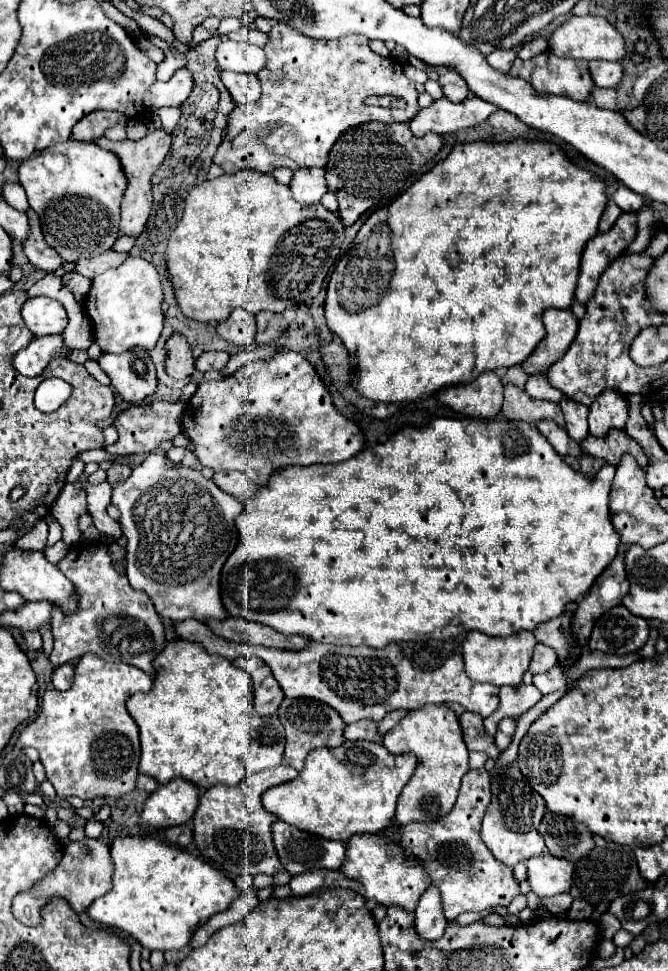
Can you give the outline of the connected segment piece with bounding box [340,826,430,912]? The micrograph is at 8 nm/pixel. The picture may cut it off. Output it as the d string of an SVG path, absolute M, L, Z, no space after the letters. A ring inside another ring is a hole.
M394 826L382 834L358 834L346 842L346 856L340 872L350 880L358 880L364 886L364 898L376 900L382 906L400 906L414 912L418 898L430 886L430 878L418 862L406 860L398 848L398 832ZM388 836L388 844L386 844Z

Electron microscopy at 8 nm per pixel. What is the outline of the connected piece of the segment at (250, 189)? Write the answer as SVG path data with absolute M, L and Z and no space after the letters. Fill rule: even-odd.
M240 170L236 174L206 180L190 190L182 220L168 238L164 258L182 314L190 320L208 324L224 322L238 306L250 314L258 314L262 310L284 312L286 308L308 302L322 290L326 276L340 260L342 240L344 226L340 218L322 204L302 206L292 198L290 188L276 182L272 174ZM284 276L294 278L282 290Z

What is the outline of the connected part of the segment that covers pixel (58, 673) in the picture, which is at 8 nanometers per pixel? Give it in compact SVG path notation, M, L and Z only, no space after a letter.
M62 664L52 674L52 684L56 690L68 690L74 678L74 668L70 664Z

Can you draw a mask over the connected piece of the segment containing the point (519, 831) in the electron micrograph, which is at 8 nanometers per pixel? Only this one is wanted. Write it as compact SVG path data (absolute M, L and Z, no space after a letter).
M518 764L502 768L500 774L492 780L492 802L482 820L482 842L490 848L496 860L506 866L514 866L532 856L544 854L544 838L540 838L538 826L546 814L546 804L540 794L532 790L528 780L518 770Z

